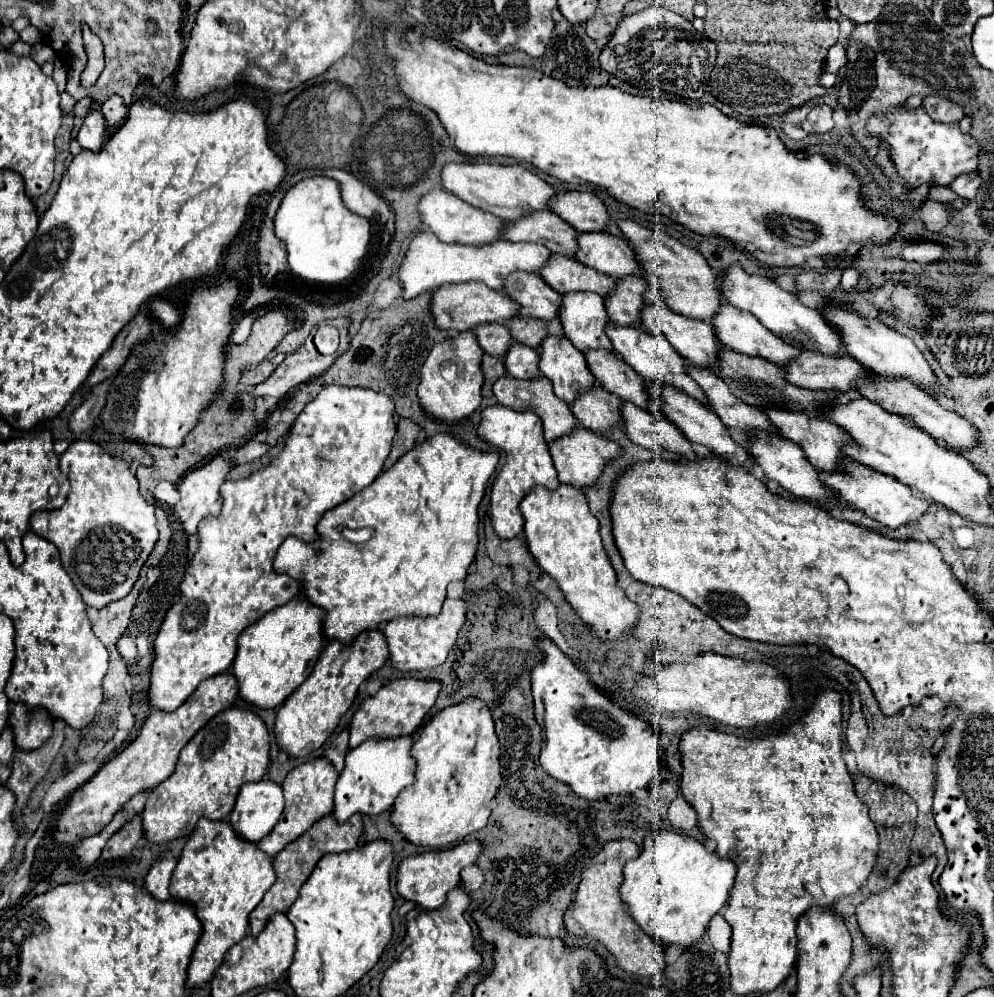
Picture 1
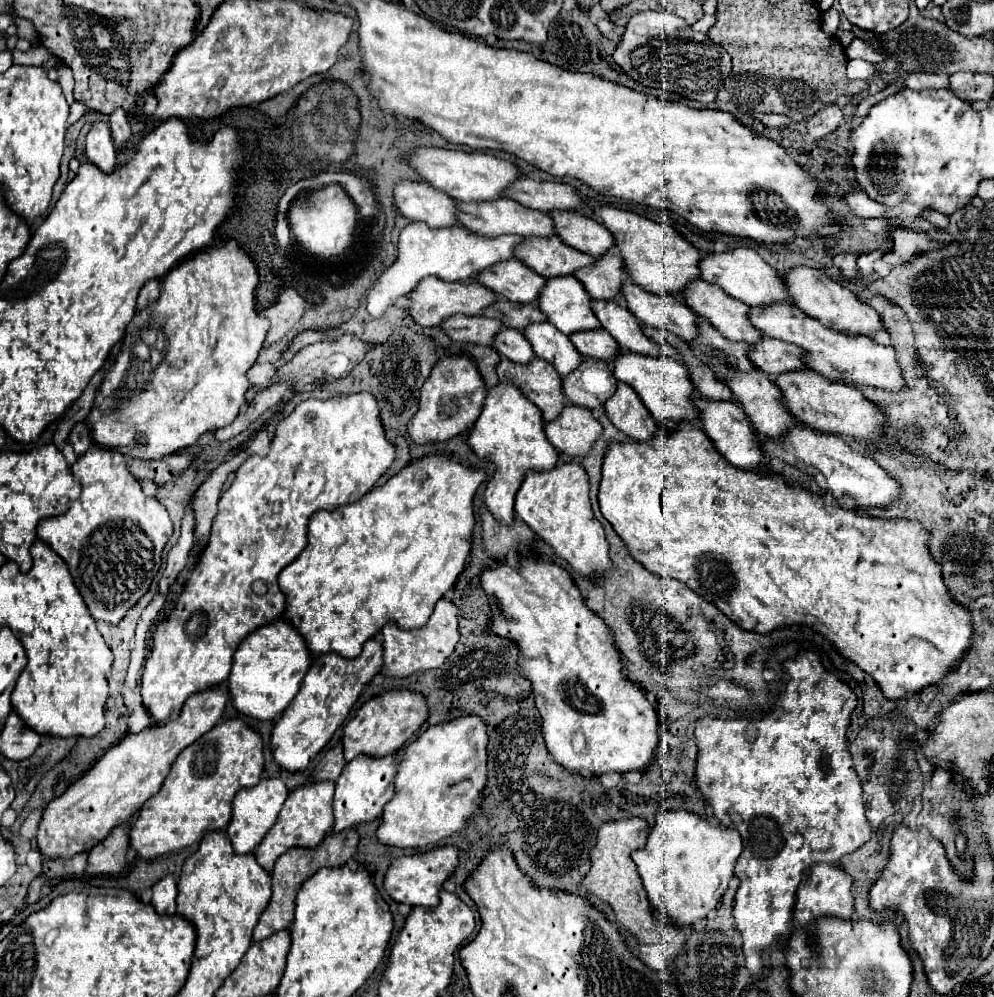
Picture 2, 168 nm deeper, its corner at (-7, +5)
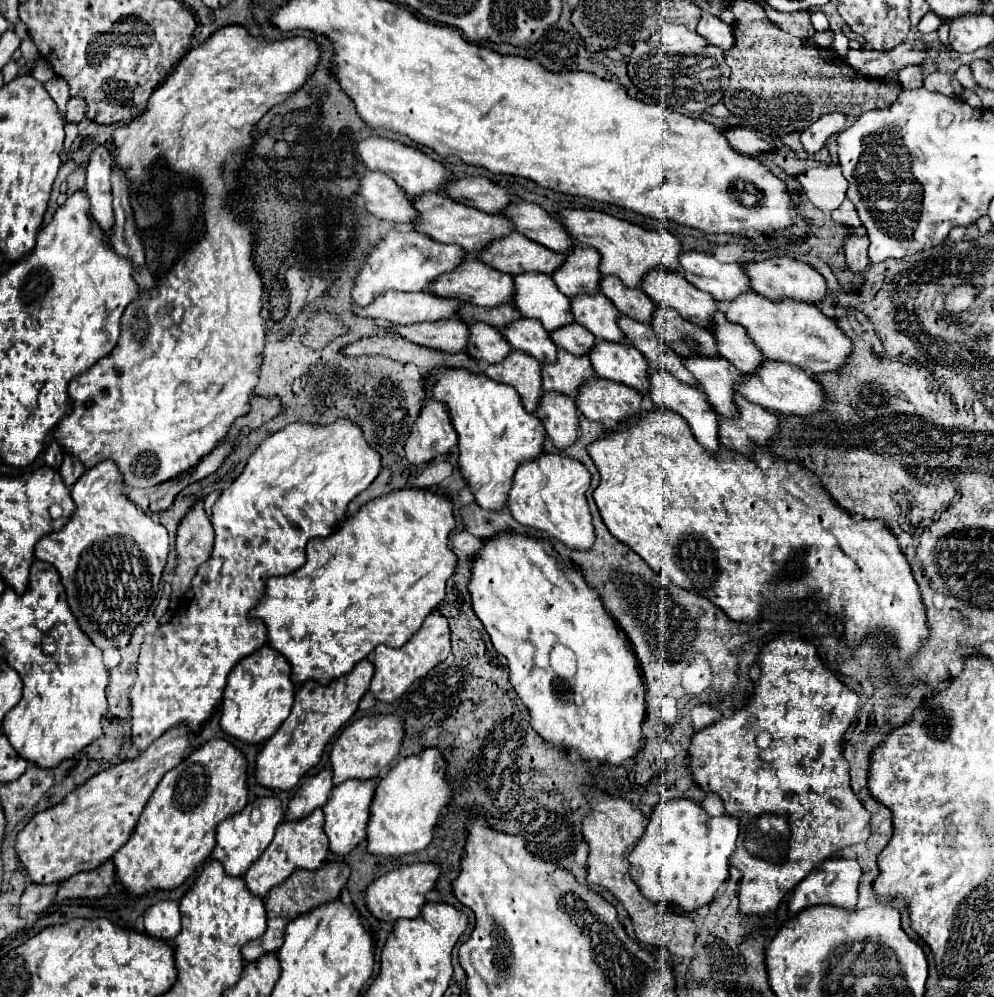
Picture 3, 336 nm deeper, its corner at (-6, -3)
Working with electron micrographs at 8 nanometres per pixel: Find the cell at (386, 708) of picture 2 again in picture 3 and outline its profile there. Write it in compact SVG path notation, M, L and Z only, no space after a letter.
M365 716L361 720L355 720L353 724L349 724L333 742L331 746L331 754L329 754L329 762L331 762L331 770L333 770L333 786L339 786L345 780L369 780L369 778L377 778L383 768L387 768L397 752L399 752L399 740L403 736L403 726L399 726L399 718L391 718L387 716Z

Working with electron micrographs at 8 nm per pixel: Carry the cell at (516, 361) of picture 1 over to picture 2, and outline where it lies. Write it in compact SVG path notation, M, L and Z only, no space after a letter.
M502 328L494 340L494 348L516 364L530 364L534 360L534 350L520 330Z

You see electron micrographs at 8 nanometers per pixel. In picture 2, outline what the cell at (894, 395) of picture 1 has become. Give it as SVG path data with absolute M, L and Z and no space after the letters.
M756 306L750 312L750 320L770 338L778 338L806 350L806 364L830 380L854 386L872 386L886 392L908 390L892 346L872 342L870 338L848 338L848 334L836 334L836 330L828 330L828 326L804 314L798 306L772 306L772 310L760 310L760 306Z

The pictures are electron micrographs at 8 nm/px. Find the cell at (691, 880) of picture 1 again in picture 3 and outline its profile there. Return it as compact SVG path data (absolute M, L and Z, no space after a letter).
M671 798L661 802L645 828L645 834L635 842L629 862L631 862L631 878L639 884L643 894L649 900L655 902L673 902L681 906L685 912L693 912L705 904L709 904L715 898L717 888L727 880L729 876L729 858L735 852L735 840L739 832L739 820L721 814L721 816L709 816L699 804L695 804L691 798Z

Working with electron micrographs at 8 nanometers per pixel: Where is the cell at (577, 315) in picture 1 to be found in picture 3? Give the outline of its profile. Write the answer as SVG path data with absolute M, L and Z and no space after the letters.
M523 272L519 276L513 276L513 282L513 302L523 316L541 320L547 332L573 322L569 298L559 292L547 274Z

